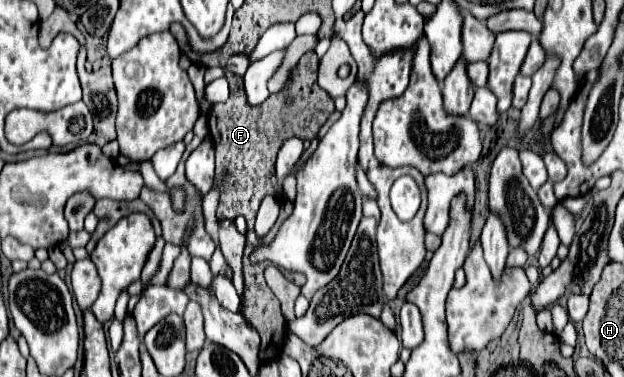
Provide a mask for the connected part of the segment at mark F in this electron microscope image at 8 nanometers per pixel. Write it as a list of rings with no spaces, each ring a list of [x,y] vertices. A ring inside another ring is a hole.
[[[299,73],[299,81],[293,81],[293,89],[287,91],[287,101],[283,93],[281,95],[277,93],[275,97],[271,95],[265,103],[261,103],[261,107],[253,107],[247,103],[245,97],[229,97],[225,105],[215,105],[211,109],[209,131],[215,141],[215,155],[217,155],[215,181],[221,179],[223,169],[227,171],[227,179],[221,185],[221,203],[217,209],[217,217],[233,221],[235,217],[243,215],[247,219],[247,249],[257,249],[259,243],[269,245],[283,223],[277,221],[273,225],[275,229],[271,229],[265,239],[257,239],[253,231],[255,215],[263,197],[265,195],[281,197],[281,187],[275,177],[275,159],[281,145],[291,137],[299,137],[303,141],[313,139],[333,111],[335,111],[333,99],[321,87],[317,89],[317,73]]]

